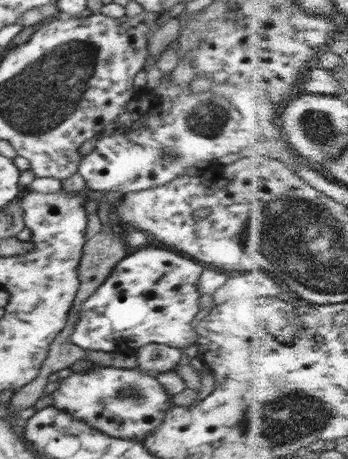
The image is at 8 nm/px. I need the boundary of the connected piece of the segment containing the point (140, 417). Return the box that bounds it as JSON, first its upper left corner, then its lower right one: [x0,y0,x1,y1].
[52,367,174,441]

